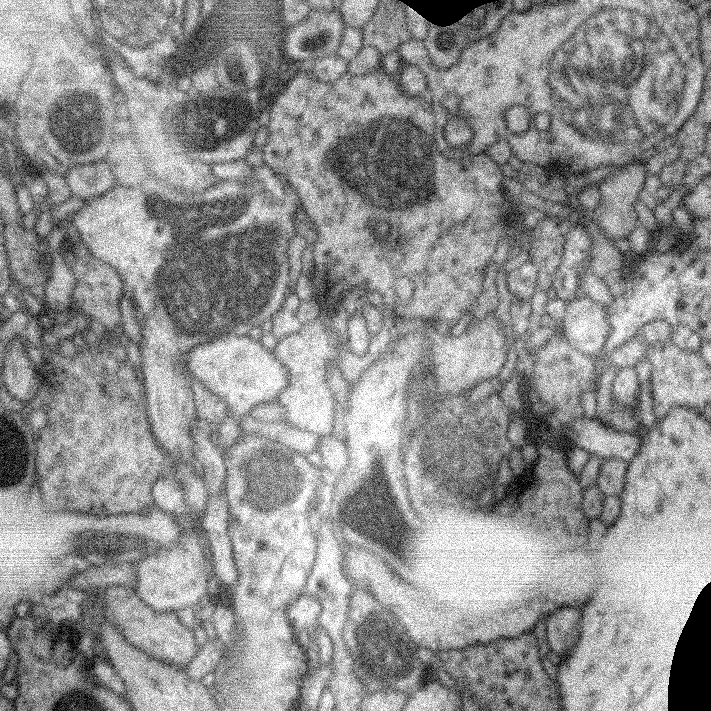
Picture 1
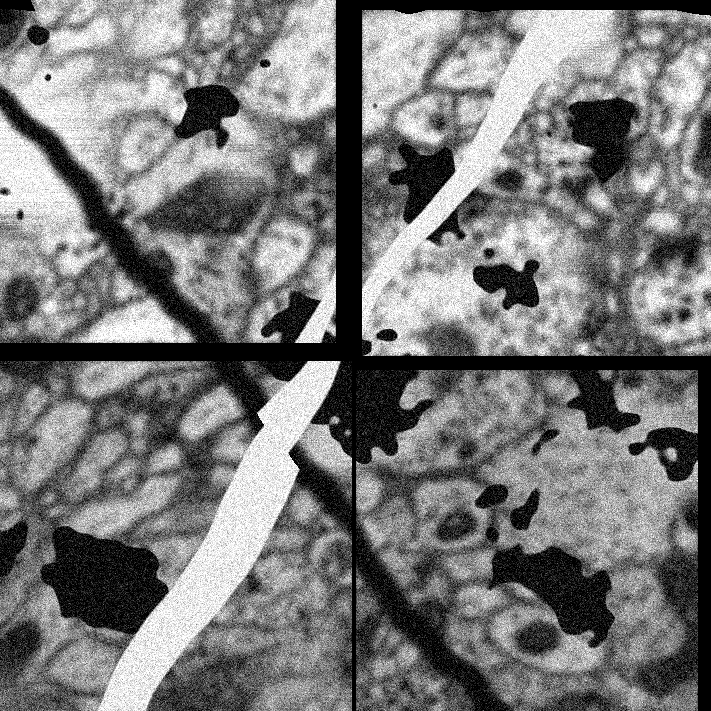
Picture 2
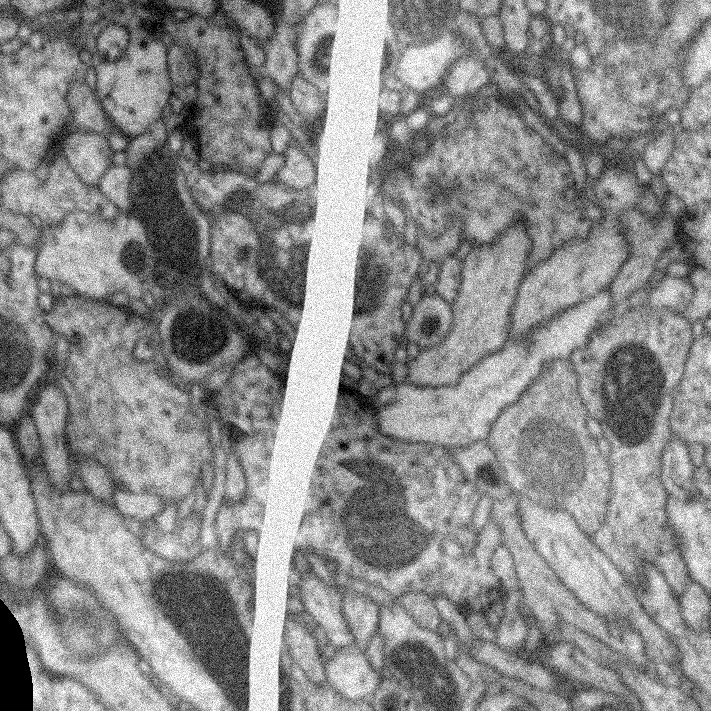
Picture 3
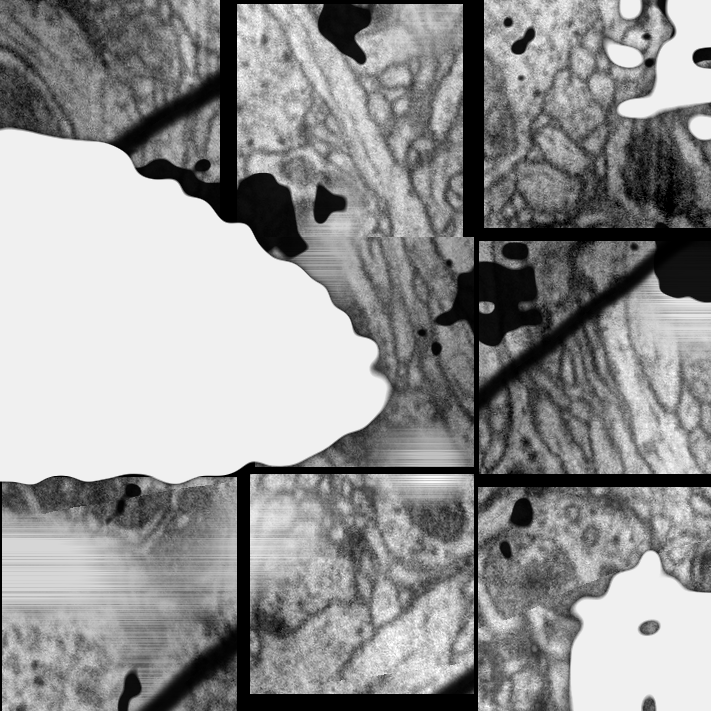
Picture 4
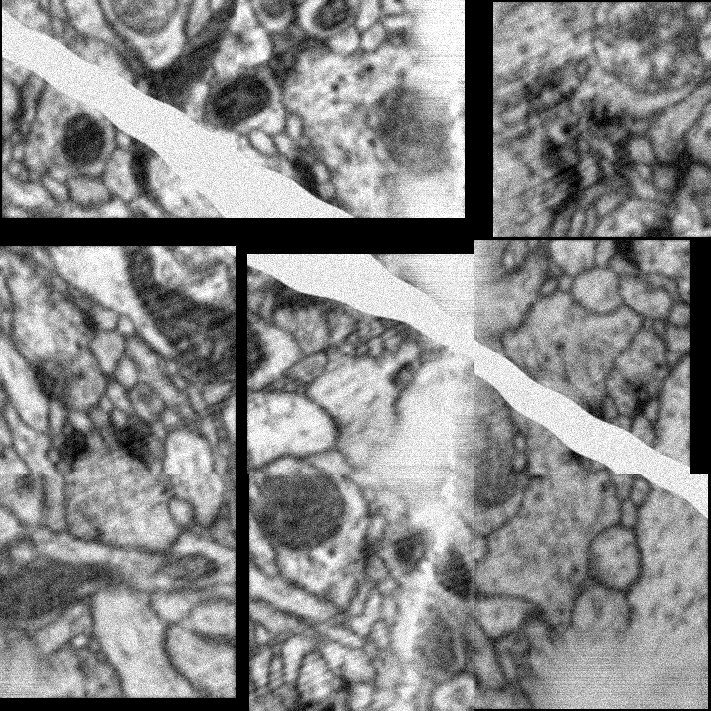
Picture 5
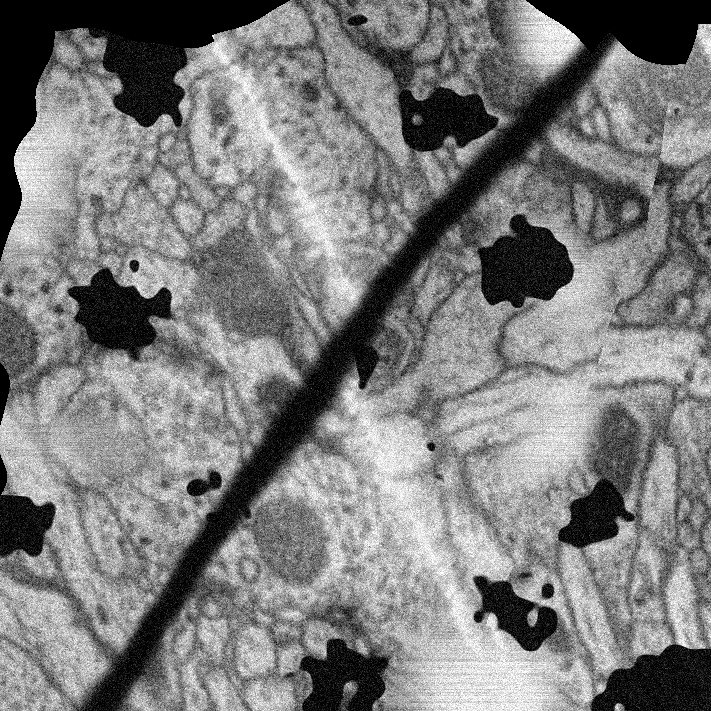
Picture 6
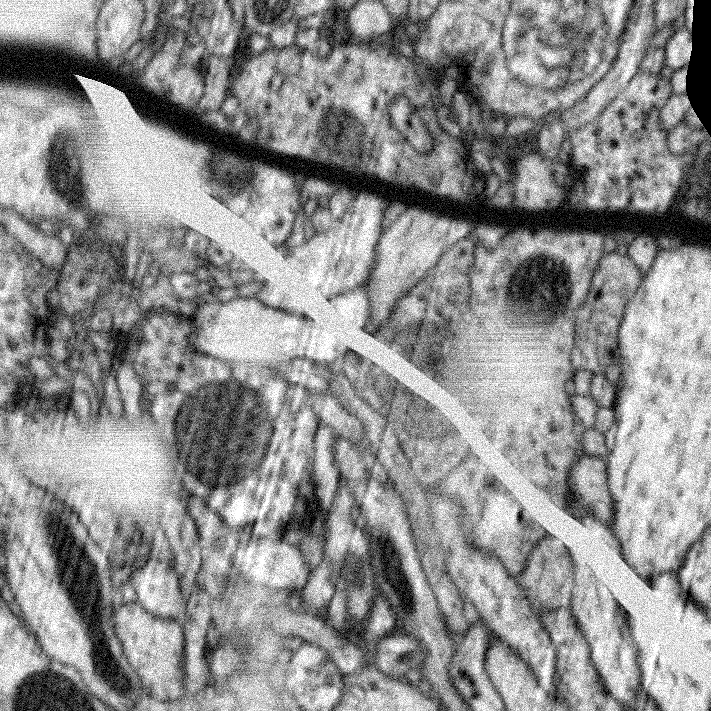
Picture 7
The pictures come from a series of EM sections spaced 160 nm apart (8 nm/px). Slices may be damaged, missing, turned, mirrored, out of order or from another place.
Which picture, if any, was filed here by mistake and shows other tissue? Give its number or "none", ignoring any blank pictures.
2

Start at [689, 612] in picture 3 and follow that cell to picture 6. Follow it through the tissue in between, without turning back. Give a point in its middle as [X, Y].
[651, 641]

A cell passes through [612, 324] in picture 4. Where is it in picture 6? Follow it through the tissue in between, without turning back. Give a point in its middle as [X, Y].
[682, 597]

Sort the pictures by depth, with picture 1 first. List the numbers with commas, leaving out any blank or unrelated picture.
1, 5, 7, 3, 6, 4

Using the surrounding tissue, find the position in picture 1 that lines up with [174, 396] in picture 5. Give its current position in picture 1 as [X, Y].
[166, 350]

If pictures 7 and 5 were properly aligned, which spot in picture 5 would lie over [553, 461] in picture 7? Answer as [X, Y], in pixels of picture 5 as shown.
[600, 528]

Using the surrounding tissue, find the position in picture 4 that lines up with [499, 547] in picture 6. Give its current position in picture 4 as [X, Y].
[519, 439]

